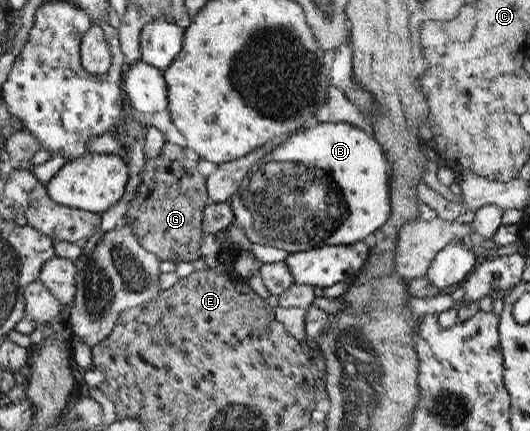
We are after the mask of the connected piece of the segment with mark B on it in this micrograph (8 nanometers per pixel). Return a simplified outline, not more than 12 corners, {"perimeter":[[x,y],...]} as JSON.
{"perimeter":[[361,128],[298,130],[228,199],[252,243],[359,242],[391,214]]}

